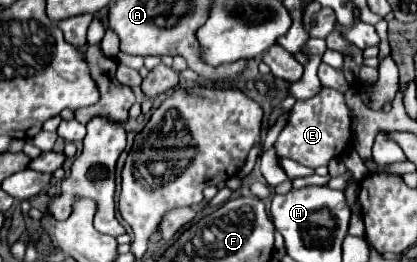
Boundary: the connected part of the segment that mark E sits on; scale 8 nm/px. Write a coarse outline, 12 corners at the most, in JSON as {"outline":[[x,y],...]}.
{"outline":[[322,88],[296,102],[276,154],[318,168],[352,144],[352,108]]}

